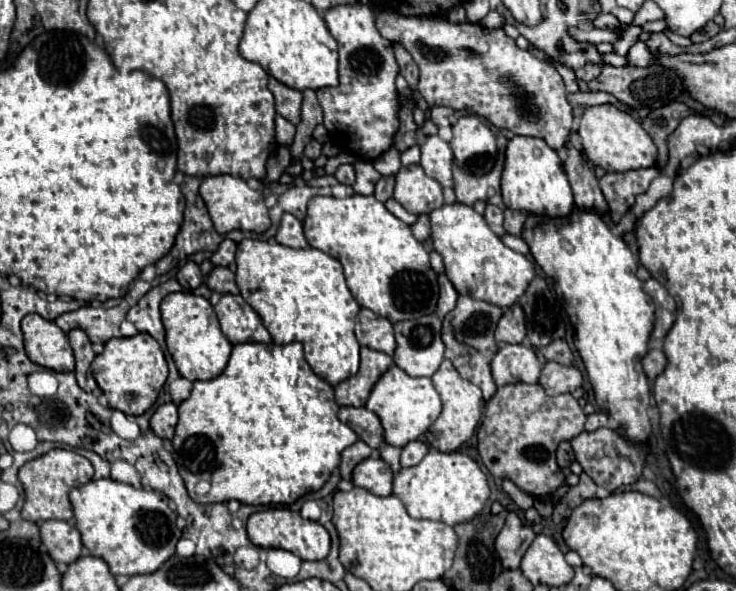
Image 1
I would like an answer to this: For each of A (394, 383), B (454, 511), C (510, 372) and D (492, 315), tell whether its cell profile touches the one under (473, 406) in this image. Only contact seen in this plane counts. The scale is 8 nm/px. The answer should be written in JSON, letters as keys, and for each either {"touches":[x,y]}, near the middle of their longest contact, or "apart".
{"A":{"touches":[441,405]},"B":{"touches":[444,451]},"C":"apart","D":{"touches":[465,380]}}

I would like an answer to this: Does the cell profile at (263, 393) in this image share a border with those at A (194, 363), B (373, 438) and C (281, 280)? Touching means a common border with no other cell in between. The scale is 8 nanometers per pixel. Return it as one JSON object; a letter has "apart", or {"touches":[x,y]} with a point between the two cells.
{"A":{"touches":[220,372]},"B":{"touches":[346,424]},"C":{"touches":[306,360]}}

